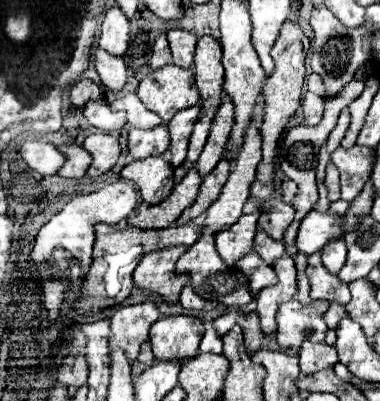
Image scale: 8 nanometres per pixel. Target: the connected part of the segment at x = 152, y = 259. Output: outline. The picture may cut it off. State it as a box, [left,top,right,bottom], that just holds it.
[134,245,190,303]

